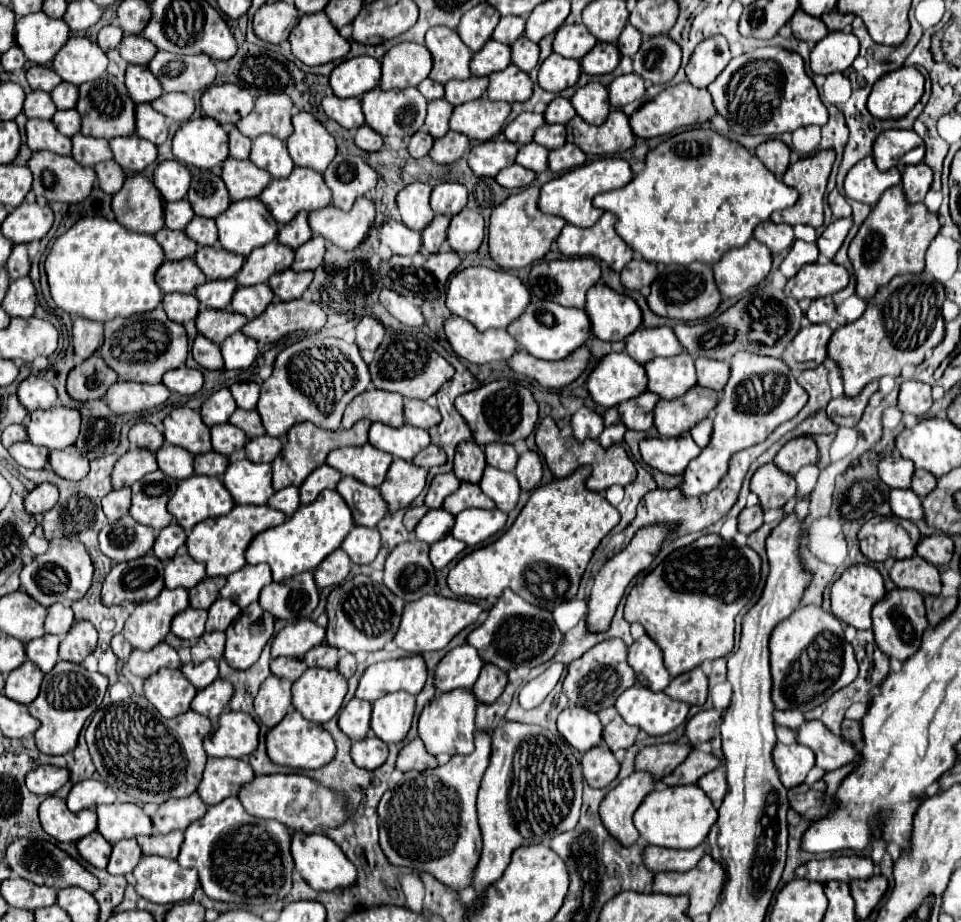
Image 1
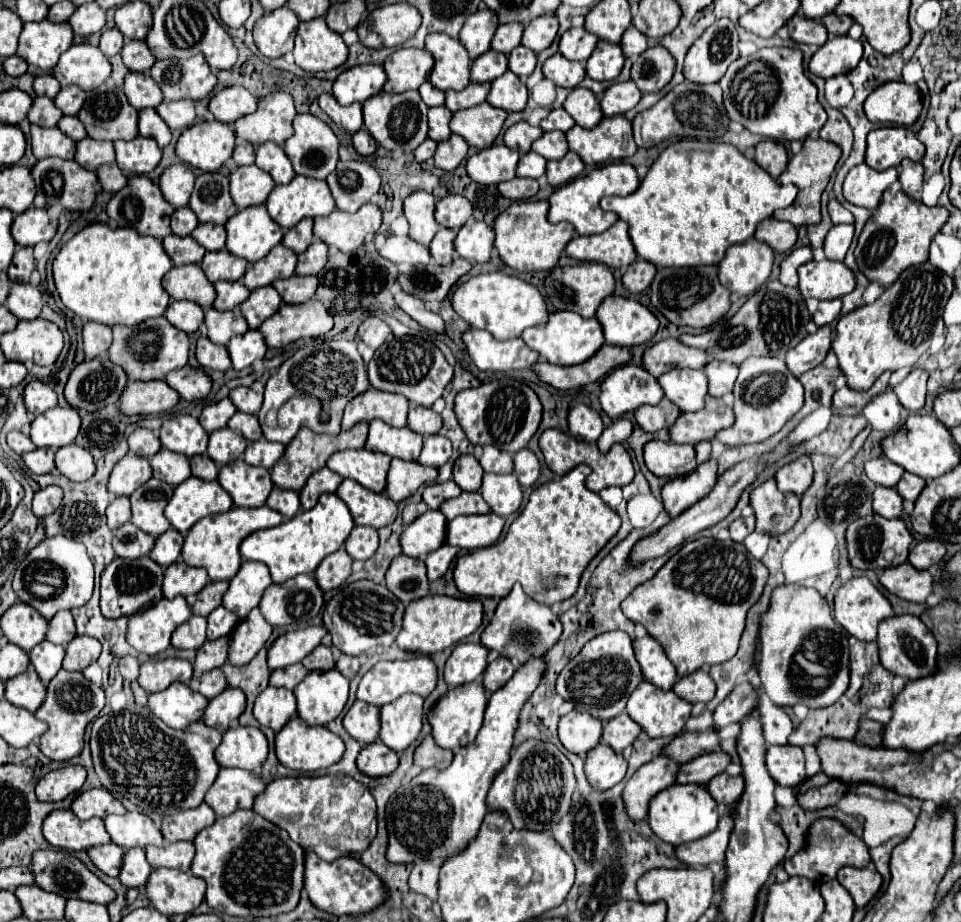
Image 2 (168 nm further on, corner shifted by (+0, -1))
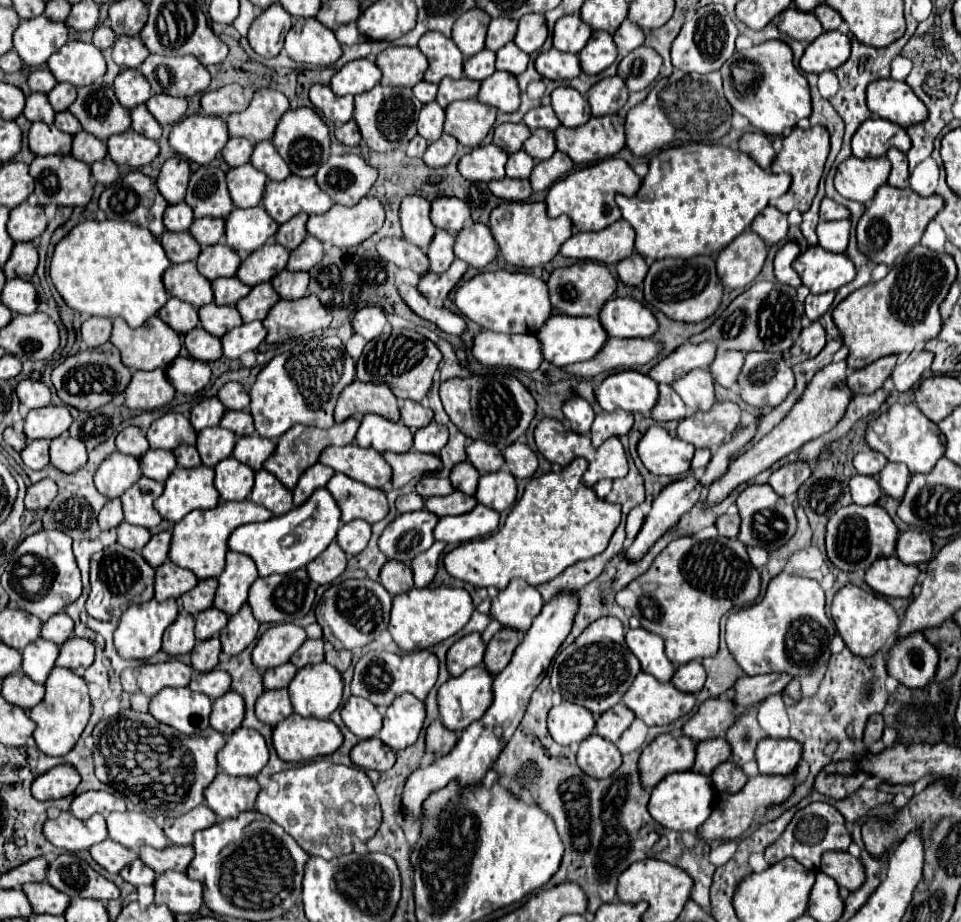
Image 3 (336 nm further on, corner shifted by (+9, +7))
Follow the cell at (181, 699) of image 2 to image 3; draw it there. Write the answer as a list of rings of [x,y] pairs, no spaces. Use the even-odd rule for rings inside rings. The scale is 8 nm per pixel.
[[[163,687],[155,699],[149,701],[149,713],[179,733],[197,735],[209,727],[211,699],[189,691],[187,687]]]

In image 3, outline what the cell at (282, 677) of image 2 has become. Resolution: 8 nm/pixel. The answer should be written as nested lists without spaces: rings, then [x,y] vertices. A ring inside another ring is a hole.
[[[283,663],[279,667],[267,669],[263,675],[263,685],[265,689],[279,689],[279,687],[287,687],[291,683],[291,679],[295,677],[297,667],[293,663]]]

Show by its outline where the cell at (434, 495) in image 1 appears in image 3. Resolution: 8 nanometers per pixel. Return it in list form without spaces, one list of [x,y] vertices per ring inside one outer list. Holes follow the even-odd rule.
[[[425,475],[425,477],[417,483],[415,491],[417,491],[423,499],[427,499],[427,497],[431,497],[431,495],[449,495],[449,493],[453,493],[453,485],[451,485],[449,479],[439,479],[439,477],[433,477],[433,475]]]

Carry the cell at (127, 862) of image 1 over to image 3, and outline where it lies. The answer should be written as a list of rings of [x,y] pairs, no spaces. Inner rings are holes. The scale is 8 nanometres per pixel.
[[[135,859],[135,863],[129,863],[127,867],[123,867],[121,877],[131,883],[131,885],[153,885],[155,881],[155,871],[151,871],[151,867],[143,865],[141,859]]]

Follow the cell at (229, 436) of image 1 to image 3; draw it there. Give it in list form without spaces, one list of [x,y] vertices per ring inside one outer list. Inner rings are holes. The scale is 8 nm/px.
[[[207,427],[197,435],[197,451],[207,467],[215,467],[221,459],[231,457],[235,447],[235,433],[223,427]]]

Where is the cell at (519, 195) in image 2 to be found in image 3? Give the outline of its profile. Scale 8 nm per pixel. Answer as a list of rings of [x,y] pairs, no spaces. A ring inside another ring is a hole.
[[[499,179],[499,181],[491,181],[489,189],[505,201],[525,201],[533,191],[527,179]]]

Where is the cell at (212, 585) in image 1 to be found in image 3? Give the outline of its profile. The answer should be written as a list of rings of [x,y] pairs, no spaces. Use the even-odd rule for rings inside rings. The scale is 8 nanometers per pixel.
[[[201,579],[195,589],[181,597],[183,609],[191,615],[197,615],[213,605],[213,597],[217,591],[217,579]]]

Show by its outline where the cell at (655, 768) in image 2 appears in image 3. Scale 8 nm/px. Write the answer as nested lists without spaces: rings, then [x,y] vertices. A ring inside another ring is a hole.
[[[669,733],[651,741],[639,757],[639,779],[643,789],[655,787],[663,777],[691,769],[695,761],[695,743],[685,735],[673,737]]]

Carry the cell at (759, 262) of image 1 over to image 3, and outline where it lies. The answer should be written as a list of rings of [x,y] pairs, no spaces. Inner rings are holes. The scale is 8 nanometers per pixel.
[[[743,231],[717,255],[717,275],[727,291],[737,287],[747,287],[761,273],[767,257],[765,241],[753,233]]]

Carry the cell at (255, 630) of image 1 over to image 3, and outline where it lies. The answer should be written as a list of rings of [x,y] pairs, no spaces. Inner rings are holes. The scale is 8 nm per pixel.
[[[245,603],[239,613],[229,617],[229,623],[221,631],[221,645],[223,653],[227,655],[239,655],[255,637],[259,631],[259,621],[255,621],[251,607]]]

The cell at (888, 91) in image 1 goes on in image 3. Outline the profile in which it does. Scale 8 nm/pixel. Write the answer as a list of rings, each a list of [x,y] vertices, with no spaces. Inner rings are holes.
[[[877,79],[867,87],[867,107],[871,113],[901,127],[921,123],[927,117],[927,109],[913,89],[893,79]]]

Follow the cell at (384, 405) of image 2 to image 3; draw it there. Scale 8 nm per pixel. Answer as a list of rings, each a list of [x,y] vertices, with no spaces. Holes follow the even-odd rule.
[[[357,379],[351,383],[351,387],[347,387],[347,391],[343,391],[343,395],[339,395],[335,407],[335,423],[365,413],[377,413],[391,421],[399,421],[397,397],[385,385],[363,383]]]

